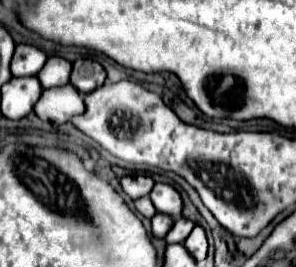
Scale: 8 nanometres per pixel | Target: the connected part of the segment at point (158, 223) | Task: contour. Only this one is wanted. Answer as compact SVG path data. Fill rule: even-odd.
M157 213L153 219L151 219L151 227L153 227L153 237L159 237L159 239L165 239L167 231L173 227L173 219L169 215L163 215L163 213Z

